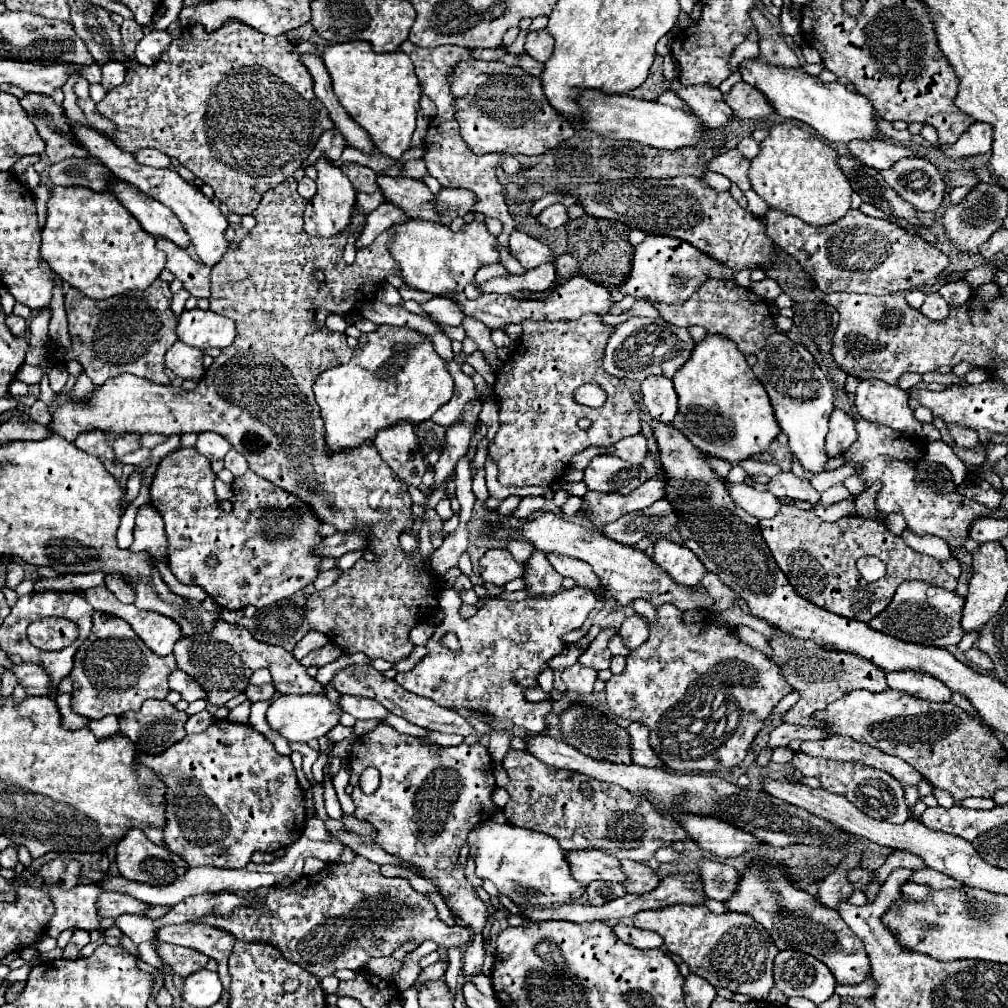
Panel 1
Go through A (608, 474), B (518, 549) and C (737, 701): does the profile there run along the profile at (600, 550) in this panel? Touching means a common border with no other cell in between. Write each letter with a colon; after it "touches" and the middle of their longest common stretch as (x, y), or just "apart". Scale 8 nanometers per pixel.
A: apart
B: touches (529, 541)
C: touches (710, 594)

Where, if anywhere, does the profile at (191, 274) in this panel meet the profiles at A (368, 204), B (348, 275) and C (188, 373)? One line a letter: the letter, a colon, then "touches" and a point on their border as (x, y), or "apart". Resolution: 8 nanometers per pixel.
A: apart
B: touches (210, 283)
C: apart

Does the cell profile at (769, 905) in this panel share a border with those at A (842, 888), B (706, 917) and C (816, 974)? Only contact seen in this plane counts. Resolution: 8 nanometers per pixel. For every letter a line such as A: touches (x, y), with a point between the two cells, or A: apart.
A: touches (823, 906)
B: touches (759, 923)
C: touches (815, 957)

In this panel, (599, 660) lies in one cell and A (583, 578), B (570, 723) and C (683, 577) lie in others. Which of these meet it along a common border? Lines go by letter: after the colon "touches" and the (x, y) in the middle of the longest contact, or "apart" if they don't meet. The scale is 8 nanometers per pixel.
A: apart
B: apart
C: apart

